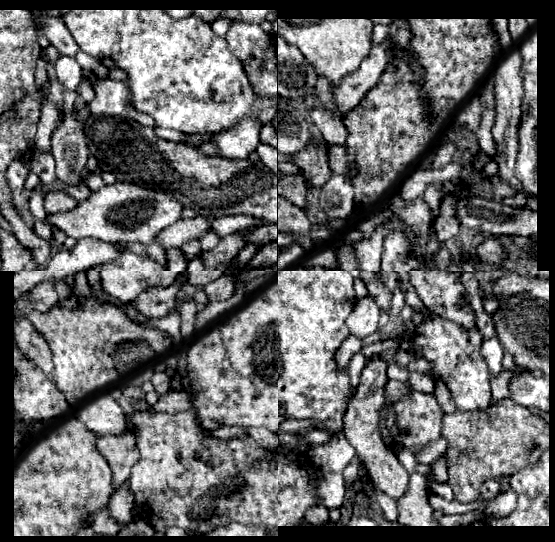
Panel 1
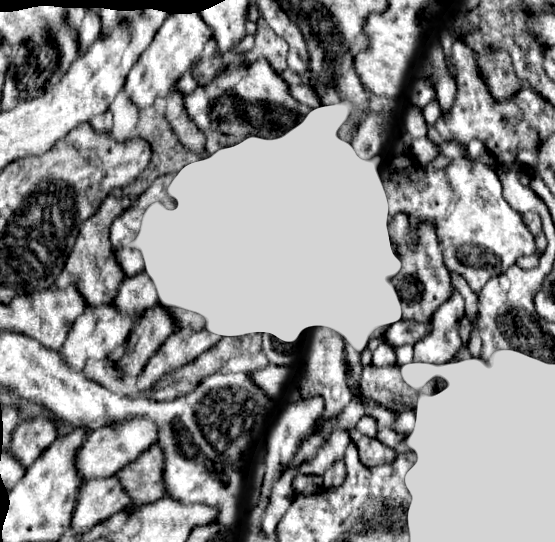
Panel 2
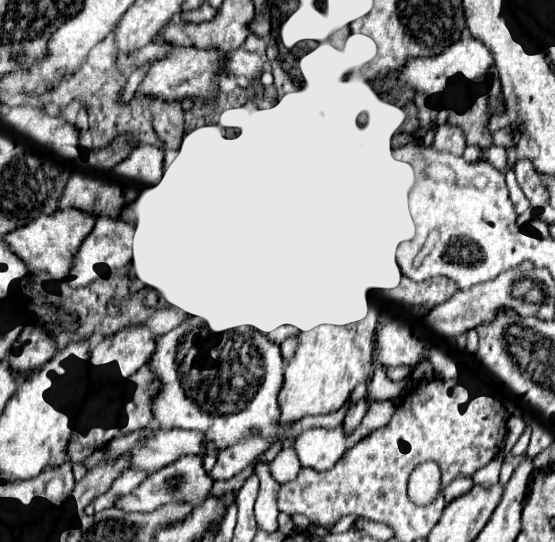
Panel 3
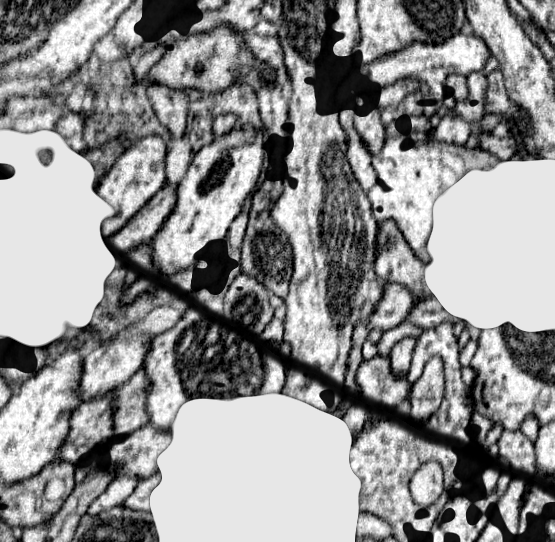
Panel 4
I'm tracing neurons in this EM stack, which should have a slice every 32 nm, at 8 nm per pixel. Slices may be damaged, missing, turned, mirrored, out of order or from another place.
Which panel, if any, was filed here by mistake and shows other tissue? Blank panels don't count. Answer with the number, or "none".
1

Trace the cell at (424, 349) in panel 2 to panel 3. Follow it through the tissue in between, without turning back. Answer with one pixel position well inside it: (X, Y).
(461, 423)

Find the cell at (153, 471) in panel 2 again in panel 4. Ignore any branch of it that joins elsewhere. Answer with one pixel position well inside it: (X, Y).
(129, 401)

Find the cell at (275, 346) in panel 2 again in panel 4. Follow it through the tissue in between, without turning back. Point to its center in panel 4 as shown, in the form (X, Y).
(247, 308)

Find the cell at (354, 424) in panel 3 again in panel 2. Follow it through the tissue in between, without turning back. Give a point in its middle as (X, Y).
(333, 478)

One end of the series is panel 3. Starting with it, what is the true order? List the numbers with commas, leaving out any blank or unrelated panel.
3, 4, 2

